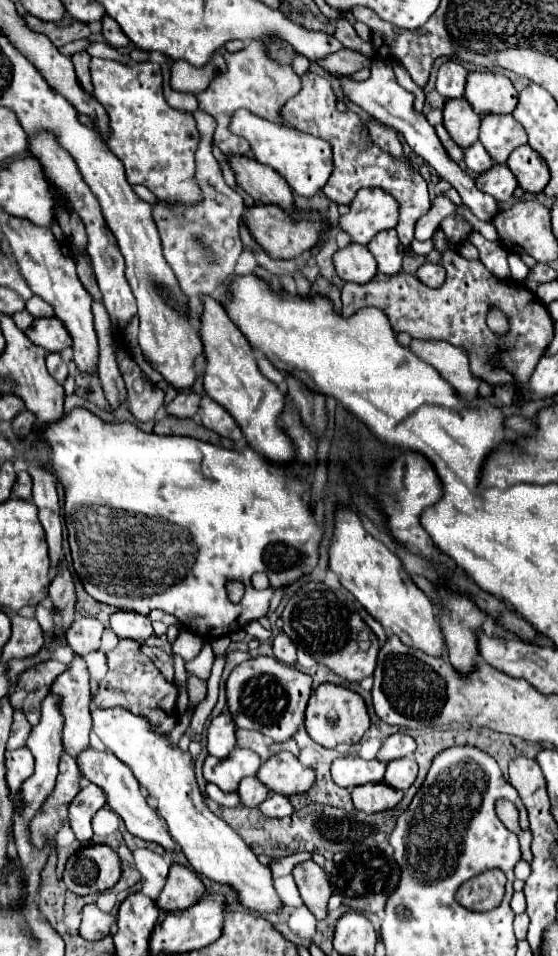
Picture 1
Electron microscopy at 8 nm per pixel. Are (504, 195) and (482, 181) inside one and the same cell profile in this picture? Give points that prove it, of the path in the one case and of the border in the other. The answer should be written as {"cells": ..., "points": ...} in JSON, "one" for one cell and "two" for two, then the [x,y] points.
{"cells":"one","points":[[503,196],[494,189],[489,178]]}

